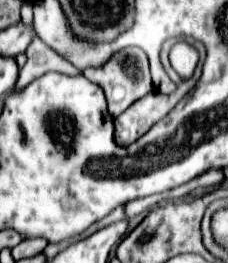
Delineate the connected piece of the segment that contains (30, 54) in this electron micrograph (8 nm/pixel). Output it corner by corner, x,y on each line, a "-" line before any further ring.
38,37
32,39
30,47
26,49
26,65
20,69
20,77
16,83
16,89
26,87
30,81
38,79
40,75
48,73
48,71
60,71
66,75
80,75
80,71
70,65
66,59
62,59
56,51
52,51
48,45
44,45

